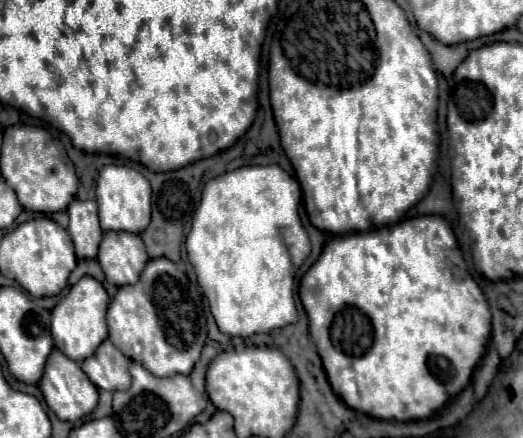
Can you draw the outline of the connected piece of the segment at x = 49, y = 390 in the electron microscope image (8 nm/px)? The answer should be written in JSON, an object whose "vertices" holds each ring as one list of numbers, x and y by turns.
{"vertices":[[53,349,53,353,47,359,45,373,43,373,39,387,45,397,47,407,63,421,77,421,77,419,89,415,97,407,97,401,99,401,99,389,81,371,79,363,69,359,67,355,61,355,61,351,57,351,57,349]]}

